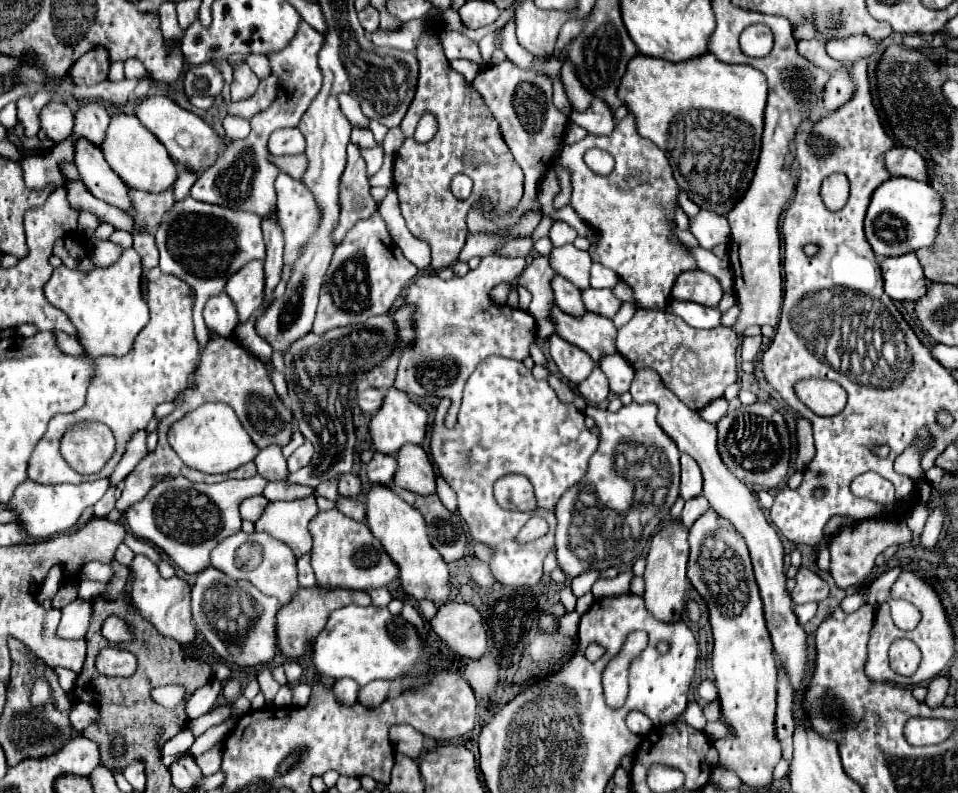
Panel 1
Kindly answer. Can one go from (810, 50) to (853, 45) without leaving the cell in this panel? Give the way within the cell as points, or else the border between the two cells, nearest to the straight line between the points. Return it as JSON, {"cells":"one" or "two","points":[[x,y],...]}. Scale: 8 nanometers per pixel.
{"cells":"two","points":[[826,40],[827,53],[833,59],[842,61],[844,64]]}

